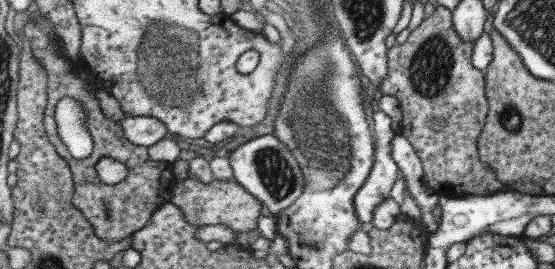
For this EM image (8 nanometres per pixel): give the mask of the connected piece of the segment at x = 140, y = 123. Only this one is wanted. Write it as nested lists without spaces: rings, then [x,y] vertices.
[[[124,112],[124,118],[119,123],[130,142],[139,146],[153,146],[167,136],[167,125],[157,117],[131,116]]]

